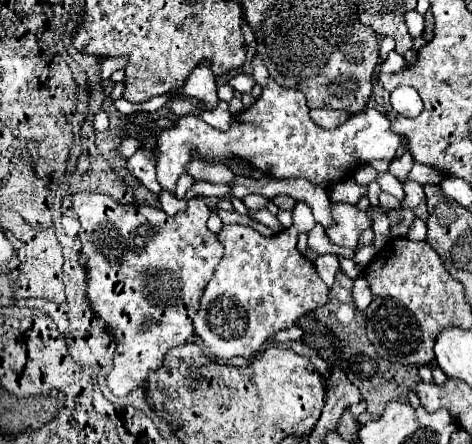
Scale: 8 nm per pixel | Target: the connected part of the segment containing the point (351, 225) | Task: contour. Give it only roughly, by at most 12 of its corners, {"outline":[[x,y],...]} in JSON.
{"outline":[[331,202],[335,224],[325,232],[333,244],[357,246],[359,234],[371,228],[380,205],[359,210]]}

